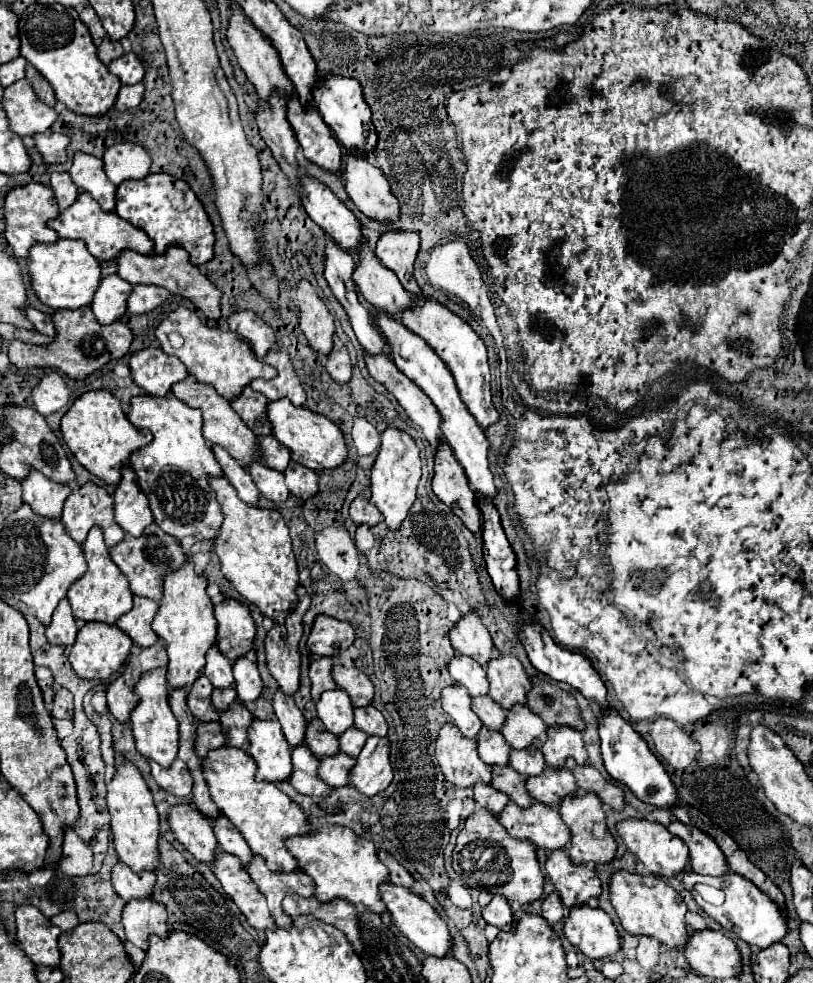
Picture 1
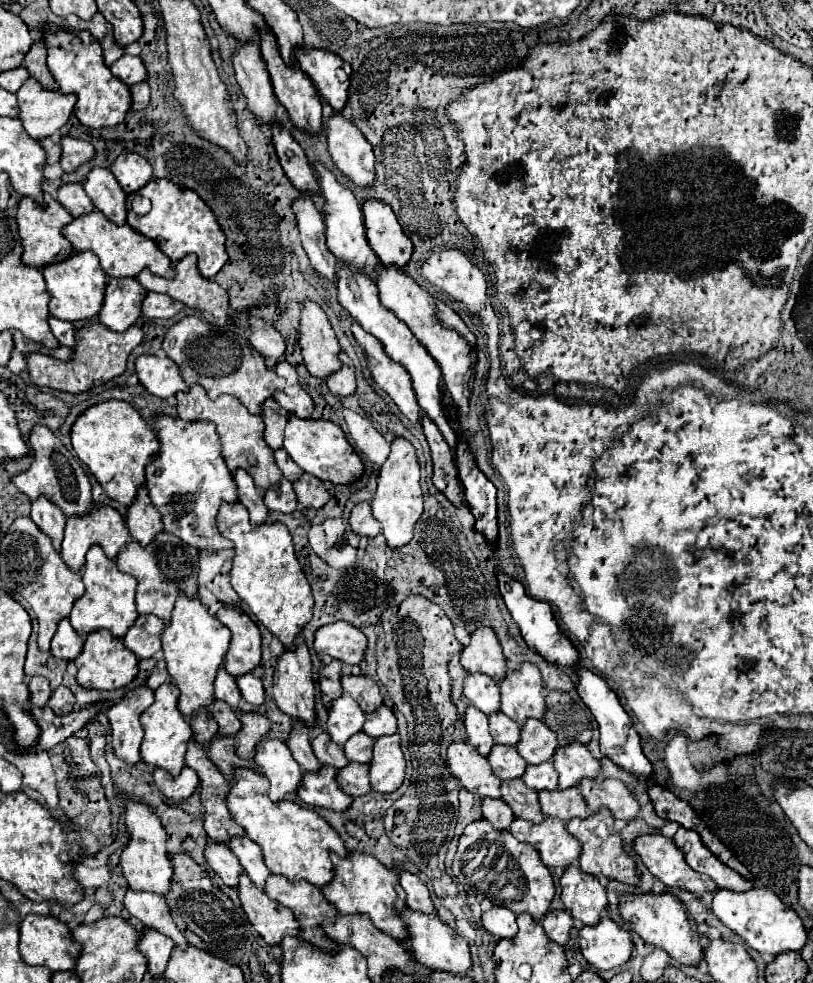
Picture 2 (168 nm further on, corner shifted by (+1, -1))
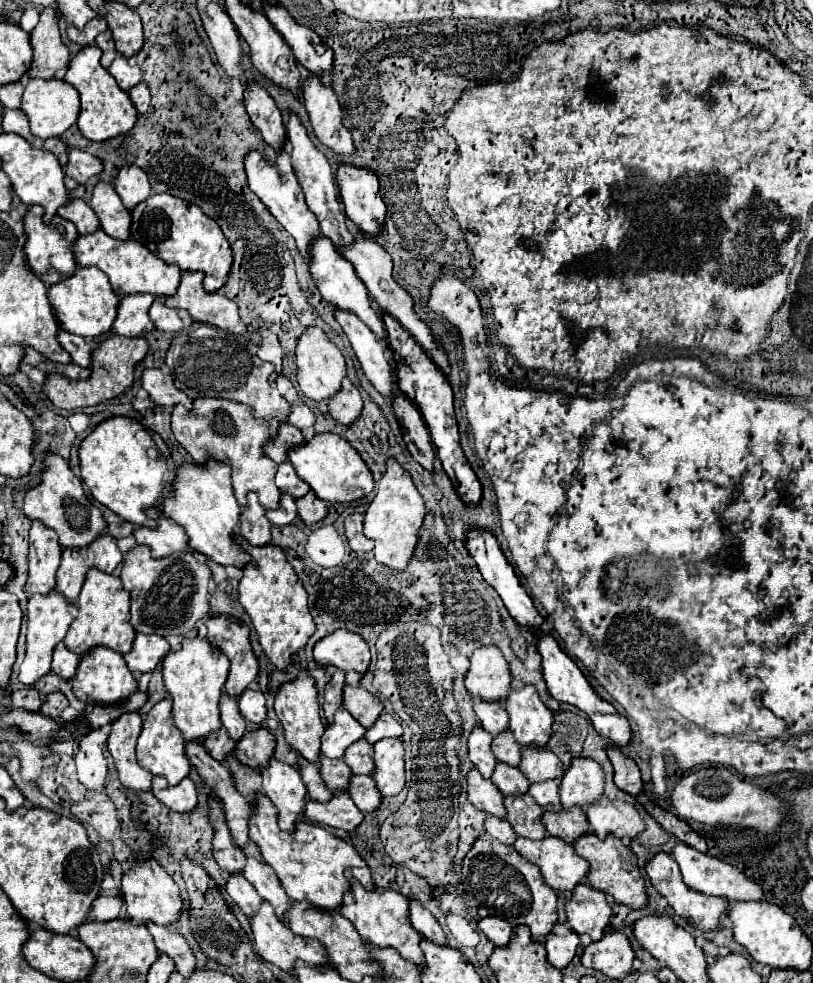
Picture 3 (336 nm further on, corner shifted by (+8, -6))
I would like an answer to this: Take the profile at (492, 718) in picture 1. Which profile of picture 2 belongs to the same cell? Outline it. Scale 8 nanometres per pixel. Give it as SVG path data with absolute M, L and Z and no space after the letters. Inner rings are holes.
M493 712L489 716L489 730L491 730L495 744L515 746L519 742L519 724L503 716L503 712Z

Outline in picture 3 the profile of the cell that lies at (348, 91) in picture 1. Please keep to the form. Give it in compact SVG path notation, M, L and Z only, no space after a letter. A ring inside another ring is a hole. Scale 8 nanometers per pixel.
M276 3L264 5L264 13L272 21L272 25L280 31L280 35L286 39L286 43L292 47L300 65L304 65L310 73L316 75L322 75L322 71L328 73L332 71L332 49L324 45L322 39L308 27L298 25L288 13L288 9Z

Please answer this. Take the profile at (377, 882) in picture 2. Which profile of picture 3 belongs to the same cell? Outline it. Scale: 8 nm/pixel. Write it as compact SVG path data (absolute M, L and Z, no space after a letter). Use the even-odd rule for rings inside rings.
M352 883L352 893L346 893L344 905L338 909L340 915L352 921L360 937L370 943L372 947L392 947L396 949L404 959L412 961L414 965L424 965L424 957L420 951L422 935L412 929L412 923L408 921L408 899L396 891L366 891L360 883Z

